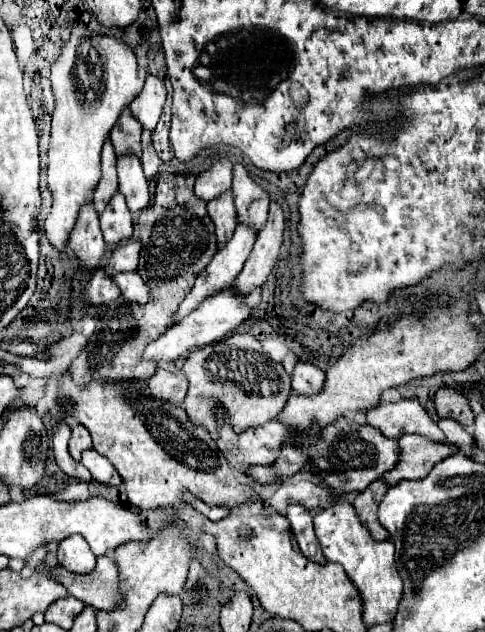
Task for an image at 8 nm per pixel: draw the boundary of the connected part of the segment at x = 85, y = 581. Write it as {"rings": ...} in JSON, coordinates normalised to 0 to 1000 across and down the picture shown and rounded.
{"rings":[[[204,880],[196,902],[184,908],[155,908],[138,905],[130,896],[118,896],[109,911],[130,921],[134,930],[142,930],[146,943],[188,956],[196,965],[229,968],[258,956],[258,943],[249,940],[245,899],[225,880]]]}

